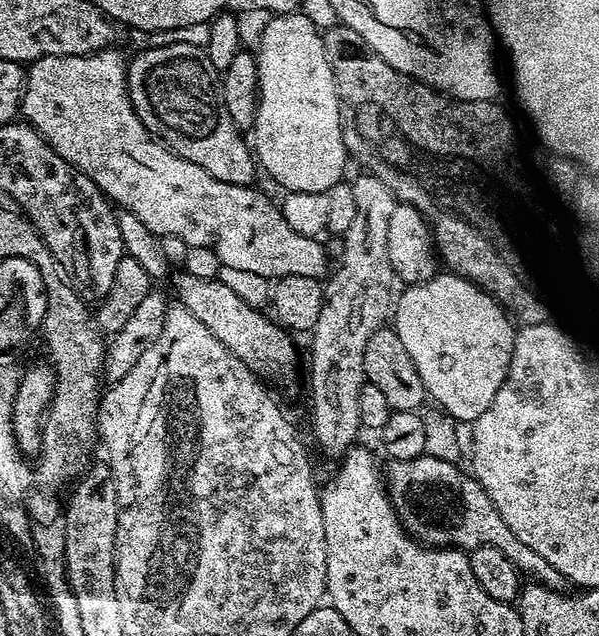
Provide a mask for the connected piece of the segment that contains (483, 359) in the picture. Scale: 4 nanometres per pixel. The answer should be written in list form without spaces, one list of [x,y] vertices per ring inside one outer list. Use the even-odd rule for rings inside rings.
[[[439,273],[419,285],[402,288],[397,310],[391,313],[391,327],[399,335],[399,343],[403,343],[403,351],[407,351],[419,379],[423,379],[426,394],[434,401],[432,404],[455,422],[472,423],[487,411],[487,407],[491,407],[495,391],[503,387],[511,361],[515,329],[488,294],[456,273]]]

